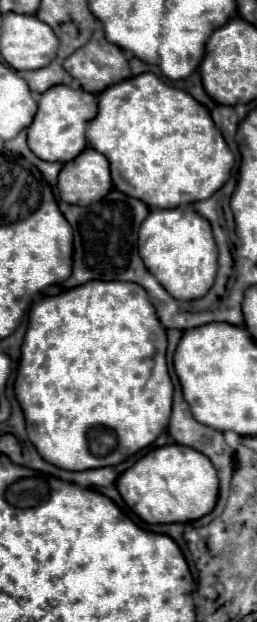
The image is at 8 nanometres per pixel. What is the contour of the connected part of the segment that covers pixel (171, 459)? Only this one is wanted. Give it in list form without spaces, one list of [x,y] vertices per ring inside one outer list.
[[[170,443],[156,447],[120,475],[116,487],[124,503],[146,523],[188,523],[208,515],[218,499],[218,475],[206,455]]]

